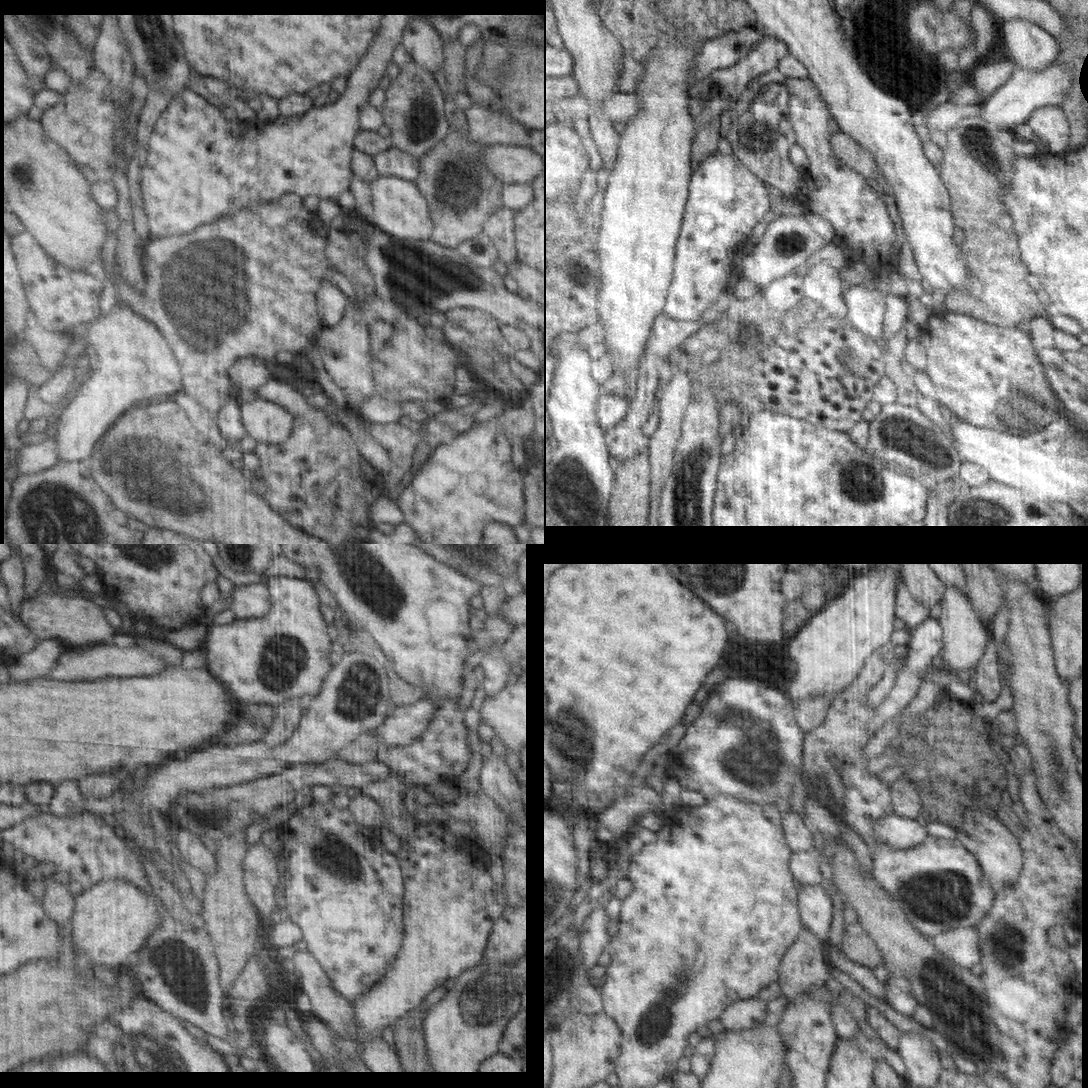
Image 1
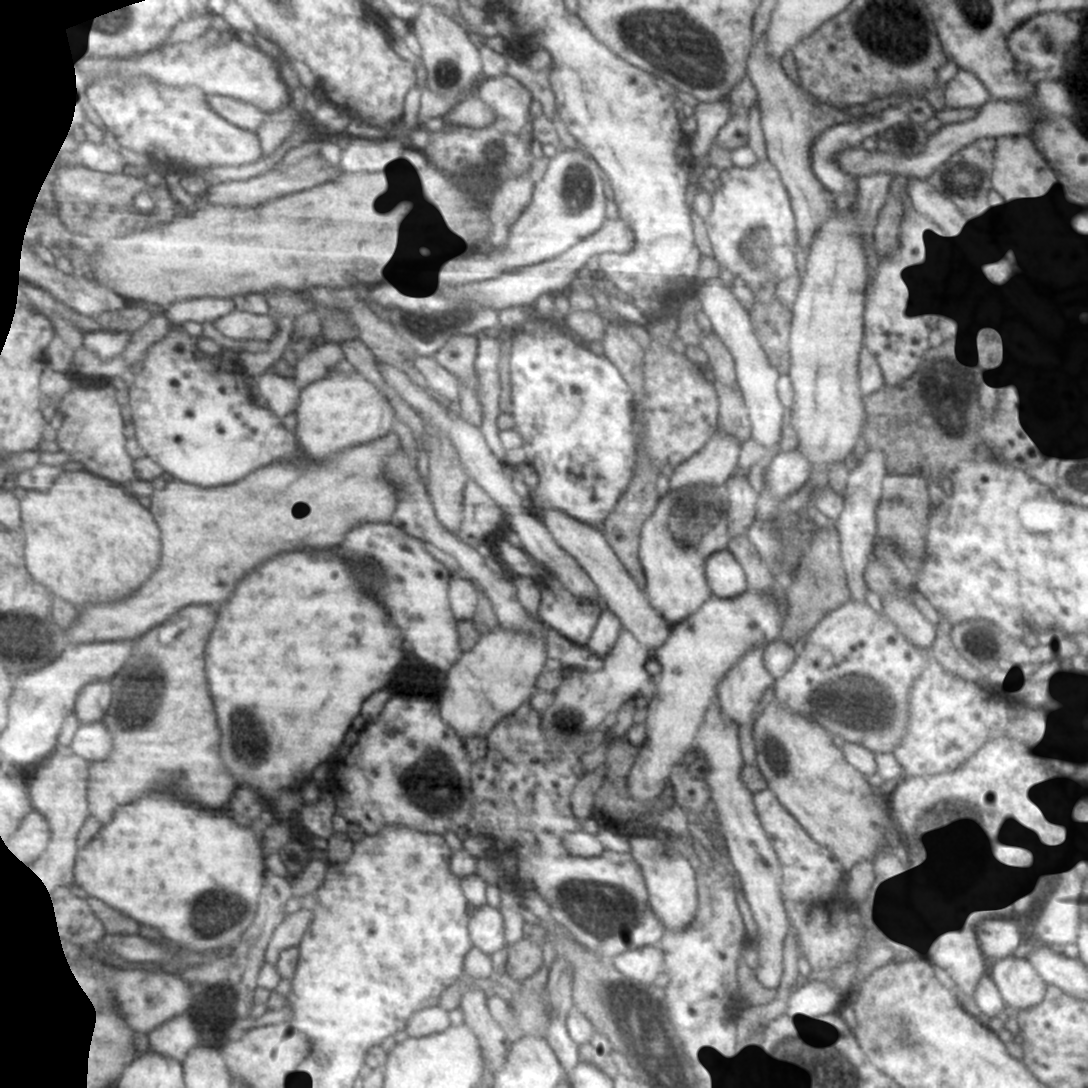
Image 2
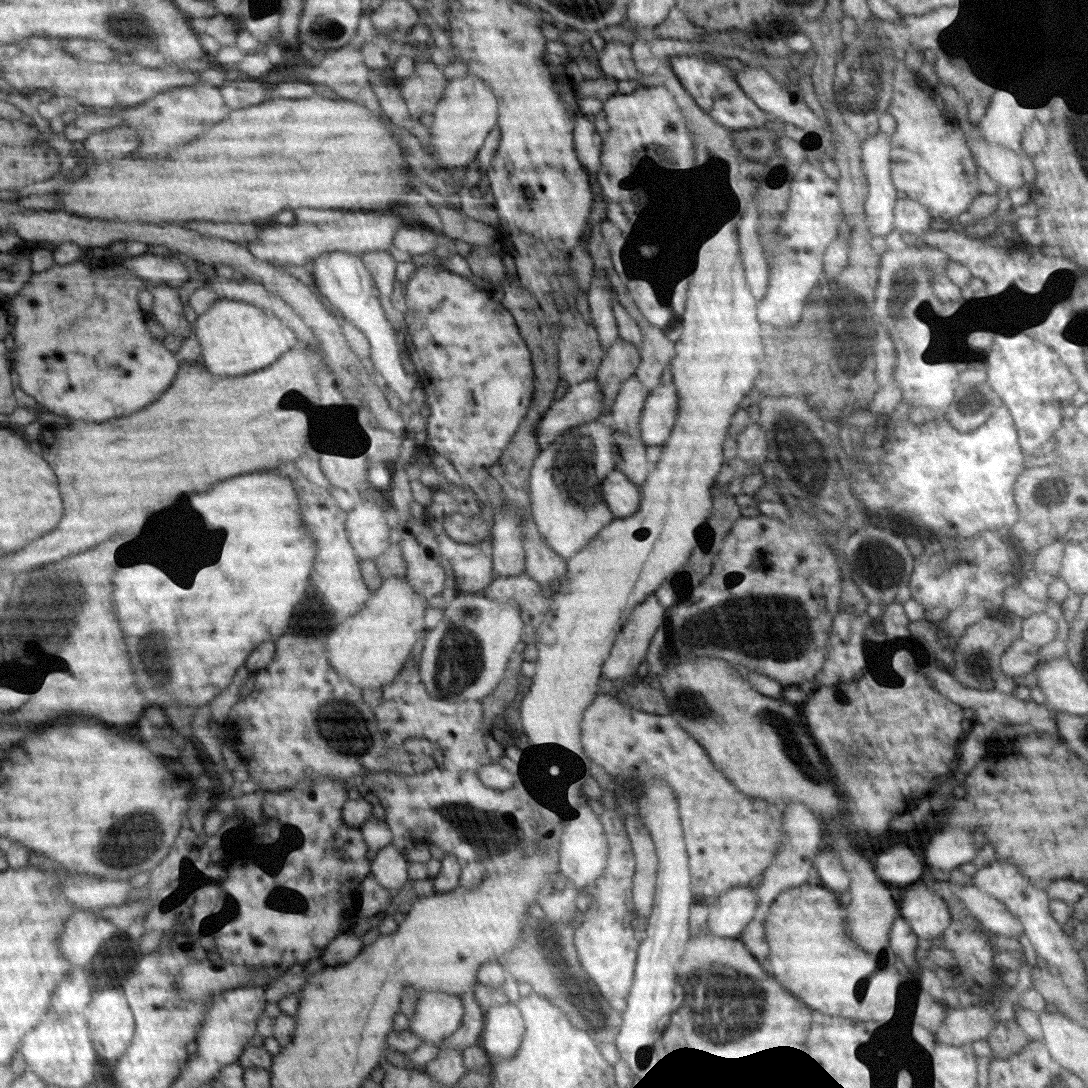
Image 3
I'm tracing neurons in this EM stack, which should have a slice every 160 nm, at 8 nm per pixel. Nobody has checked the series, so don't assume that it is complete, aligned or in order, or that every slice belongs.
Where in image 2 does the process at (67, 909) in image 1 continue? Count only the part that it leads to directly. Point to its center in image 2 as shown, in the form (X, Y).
(284, 395)

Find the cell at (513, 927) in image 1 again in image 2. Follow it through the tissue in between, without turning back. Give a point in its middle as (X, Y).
(719, 460)

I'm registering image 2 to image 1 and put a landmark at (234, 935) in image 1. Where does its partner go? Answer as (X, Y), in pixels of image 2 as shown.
(451, 442)

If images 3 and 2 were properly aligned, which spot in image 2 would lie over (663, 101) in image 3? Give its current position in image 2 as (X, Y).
(778, 174)

